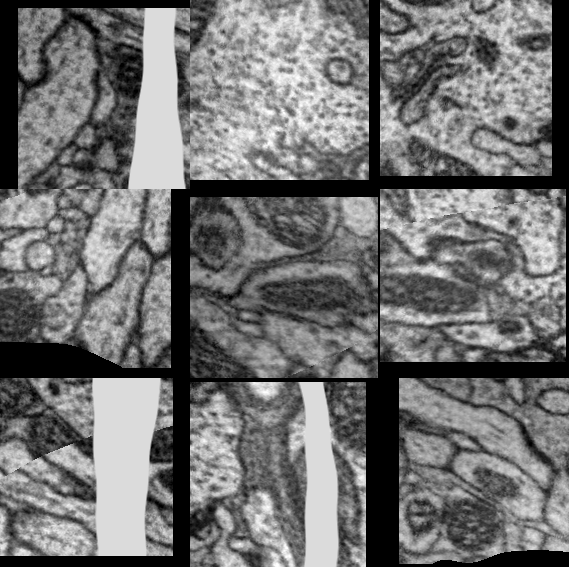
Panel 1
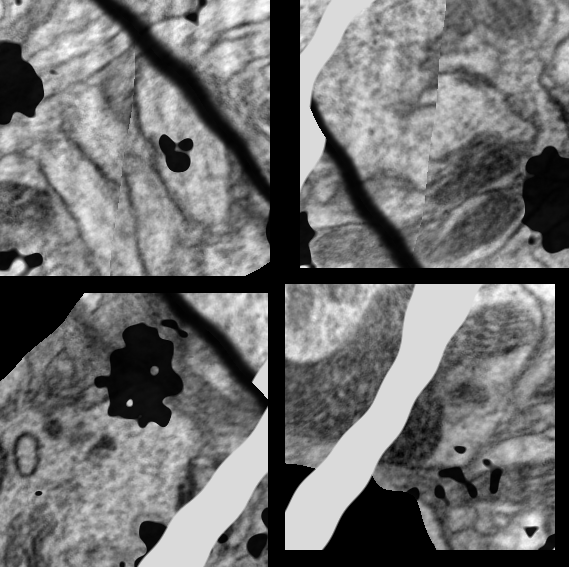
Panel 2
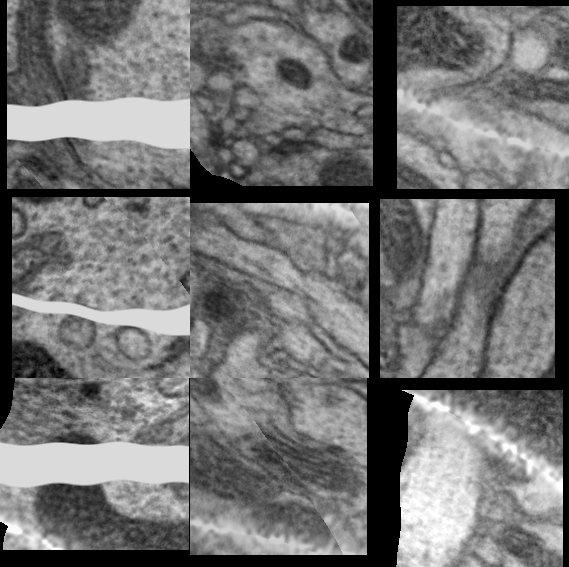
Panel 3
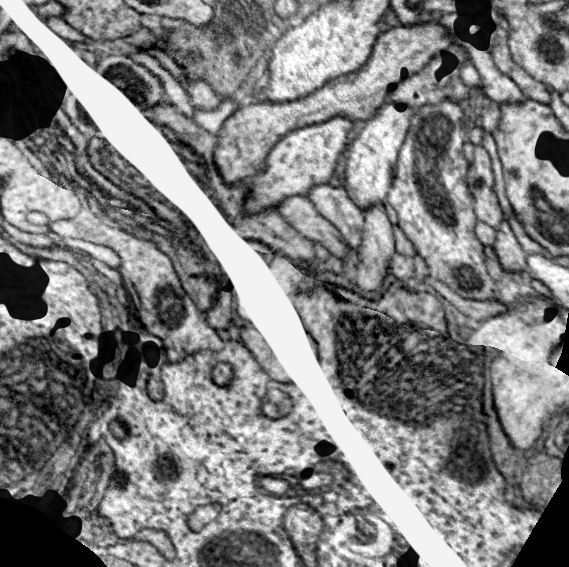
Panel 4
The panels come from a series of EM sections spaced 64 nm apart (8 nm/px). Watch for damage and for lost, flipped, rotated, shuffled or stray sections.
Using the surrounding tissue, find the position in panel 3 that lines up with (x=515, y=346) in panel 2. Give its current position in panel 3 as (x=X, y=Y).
(x=460, y=69)

